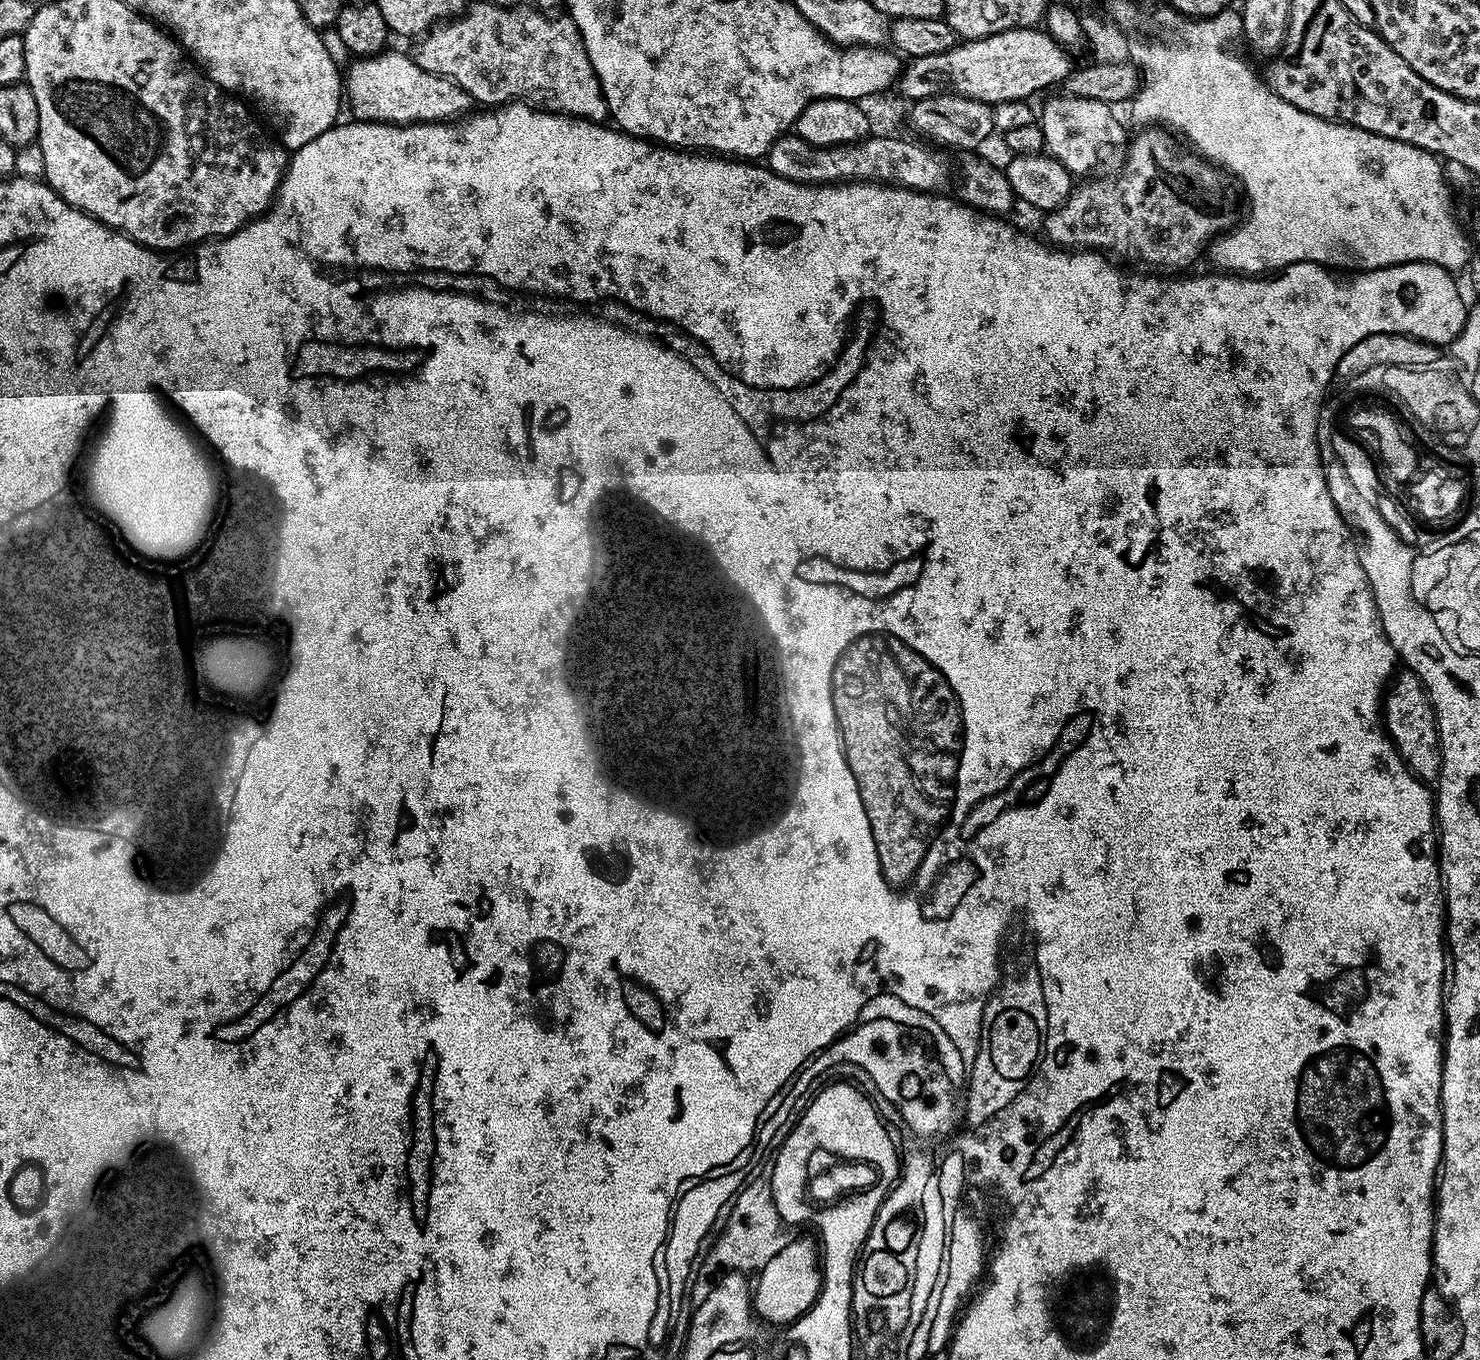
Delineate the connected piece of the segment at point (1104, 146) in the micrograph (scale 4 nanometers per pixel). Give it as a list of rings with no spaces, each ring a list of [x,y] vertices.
[[[1059,95],[1050,97],[1044,109],[1038,112],[1047,155],[1062,162],[1062,166],[1066,166],[1066,170],[1076,178],[1092,174],[1087,172],[1094,171],[1099,164],[1115,165],[1126,151],[1126,136],[1124,140],[1124,128],[1112,113],[1115,112],[1113,105],[1098,102],[1094,98]]]

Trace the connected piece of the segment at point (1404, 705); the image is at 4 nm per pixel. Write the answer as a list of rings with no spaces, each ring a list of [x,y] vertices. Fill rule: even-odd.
[[[1402,668],[1395,673],[1382,700],[1382,723],[1385,733],[1391,737],[1397,752],[1411,771],[1424,783],[1430,784],[1438,780],[1441,768],[1441,746],[1436,712],[1416,672]]]

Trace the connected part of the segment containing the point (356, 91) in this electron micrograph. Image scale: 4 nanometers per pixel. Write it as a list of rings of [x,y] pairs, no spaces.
[[[385,50],[377,56],[362,56],[347,65],[342,80],[346,104],[352,107],[352,116],[379,124],[438,124],[455,120],[471,113],[474,101],[462,86],[447,76],[422,70],[408,53]]]

